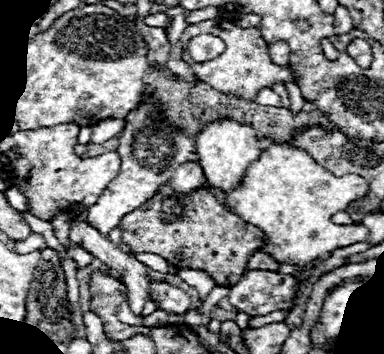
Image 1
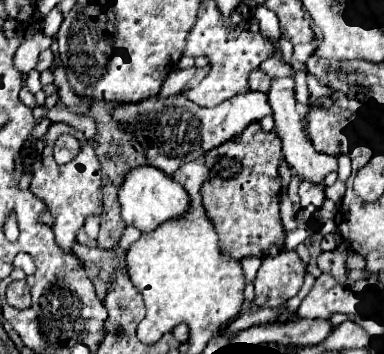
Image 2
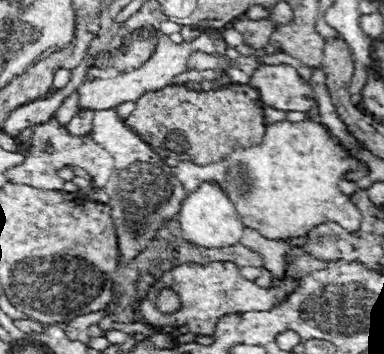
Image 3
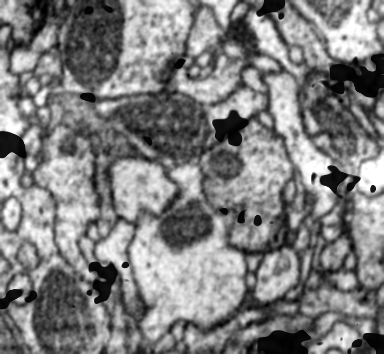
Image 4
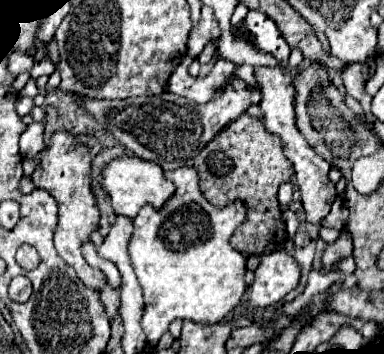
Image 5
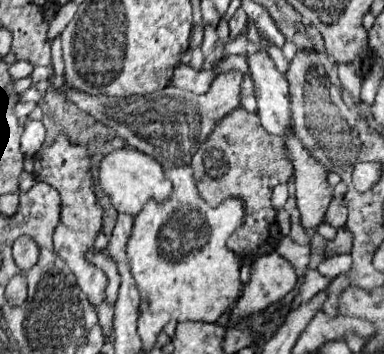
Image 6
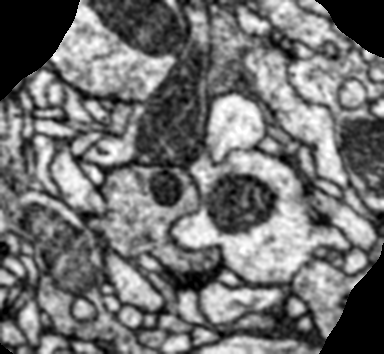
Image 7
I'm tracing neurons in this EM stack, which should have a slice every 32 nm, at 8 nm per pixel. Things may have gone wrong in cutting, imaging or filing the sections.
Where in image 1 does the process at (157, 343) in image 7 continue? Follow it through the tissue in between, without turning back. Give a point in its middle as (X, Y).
(232, 335)

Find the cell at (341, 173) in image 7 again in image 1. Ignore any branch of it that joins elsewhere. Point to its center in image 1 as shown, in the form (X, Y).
(244, 68)

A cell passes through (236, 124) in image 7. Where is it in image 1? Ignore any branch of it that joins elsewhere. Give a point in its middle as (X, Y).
(226, 149)

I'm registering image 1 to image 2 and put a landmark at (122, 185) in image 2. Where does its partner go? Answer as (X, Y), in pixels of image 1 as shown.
(221, 113)

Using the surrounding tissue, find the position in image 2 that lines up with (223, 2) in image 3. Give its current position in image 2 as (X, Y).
(366, 231)

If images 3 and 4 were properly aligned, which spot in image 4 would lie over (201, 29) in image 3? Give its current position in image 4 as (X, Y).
(343, 203)

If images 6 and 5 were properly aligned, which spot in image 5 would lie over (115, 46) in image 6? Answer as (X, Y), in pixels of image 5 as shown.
(110, 43)

